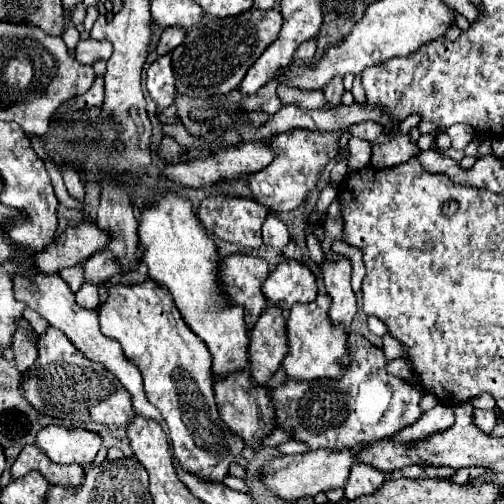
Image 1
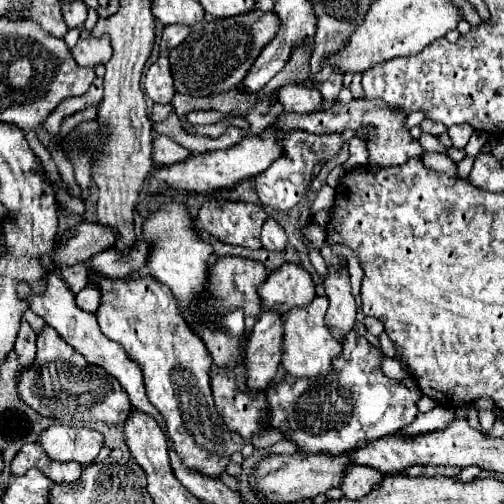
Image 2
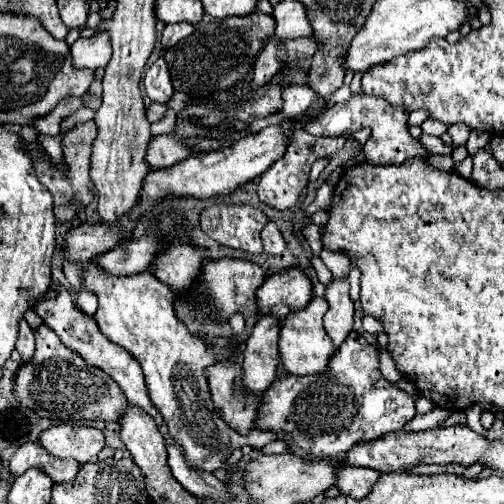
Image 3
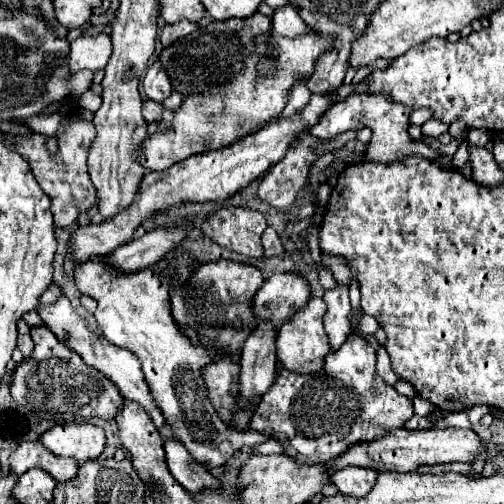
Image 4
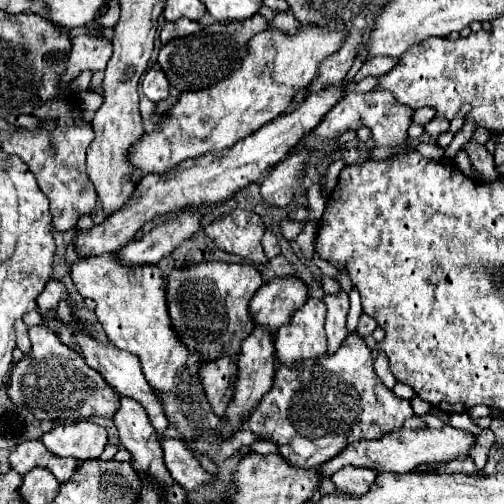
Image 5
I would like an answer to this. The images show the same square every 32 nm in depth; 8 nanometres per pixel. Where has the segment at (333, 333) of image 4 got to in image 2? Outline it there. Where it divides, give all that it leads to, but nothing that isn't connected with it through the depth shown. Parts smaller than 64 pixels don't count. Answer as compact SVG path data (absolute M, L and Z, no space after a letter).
M342 268L340 272L330 270L324 288L330 300L330 308L326 312L328 330L332 332L332 336L336 336L336 340L344 340L346 334L352 330L356 316L356 302L354 296L350 294L348 270L346 268Z

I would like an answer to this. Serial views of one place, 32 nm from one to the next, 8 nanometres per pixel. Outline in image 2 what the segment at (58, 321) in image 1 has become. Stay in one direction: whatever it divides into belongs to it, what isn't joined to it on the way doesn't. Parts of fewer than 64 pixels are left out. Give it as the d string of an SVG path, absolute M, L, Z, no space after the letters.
M50 274L48 276L48 282L46 282L46 290L42 294L28 294L30 288L26 284L20 284L18 286L18 294L22 298L26 298L26 302L30 304L30 308L44 318L44 322L48 326L52 326L60 336L64 336L64 342L70 344L76 352L80 352L90 364L96 364L96 366L102 366L110 376L114 376L120 386L126 390L128 398L130 398L130 404L144 412L144 414L150 414L154 420L158 420L158 424L162 424L162 416L160 412L150 404L148 396L146 396L146 390L144 390L144 380L142 380L142 372L140 372L140 366L128 358L128 354L124 352L124 348L120 348L120 344L108 340L100 328L98 328L98 322L96 322L96 316L90 314L90 312L84 312L76 306L74 302L74 294L70 292L70 288L56 276L56 274Z

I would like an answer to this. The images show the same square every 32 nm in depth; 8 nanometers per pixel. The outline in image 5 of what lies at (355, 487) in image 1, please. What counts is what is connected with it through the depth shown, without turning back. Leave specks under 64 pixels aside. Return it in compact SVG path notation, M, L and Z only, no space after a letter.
M344 466L336 474L330 476L332 482L340 492L346 492L350 496L362 496L370 490L370 486L376 480L376 472L370 468L356 468L356 466Z

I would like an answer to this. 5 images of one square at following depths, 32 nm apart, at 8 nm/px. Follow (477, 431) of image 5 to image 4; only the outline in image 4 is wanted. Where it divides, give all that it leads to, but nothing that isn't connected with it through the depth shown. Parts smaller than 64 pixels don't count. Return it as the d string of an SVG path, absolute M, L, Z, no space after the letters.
M451 412L444 418L433 418L432 427L444 429L446 427L464 428L473 430L466 412Z

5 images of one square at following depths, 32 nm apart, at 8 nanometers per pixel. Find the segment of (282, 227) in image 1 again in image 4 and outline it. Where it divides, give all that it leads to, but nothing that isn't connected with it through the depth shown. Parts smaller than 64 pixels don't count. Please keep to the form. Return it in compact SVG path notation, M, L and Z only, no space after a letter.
M268 226L264 230L264 234L262 234L262 246L264 246L264 254L268 258L270 256L278 256L278 254L284 252L282 250L282 242L280 242L280 238L278 238L278 234L276 234L276 230L272 226Z

